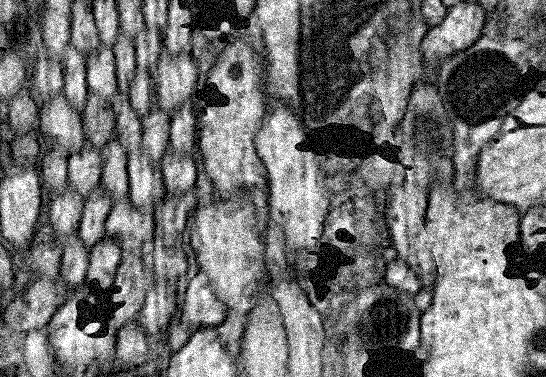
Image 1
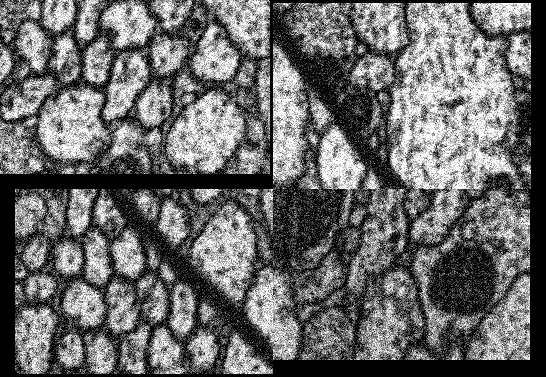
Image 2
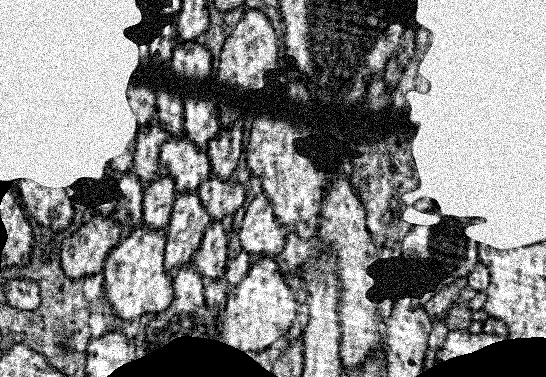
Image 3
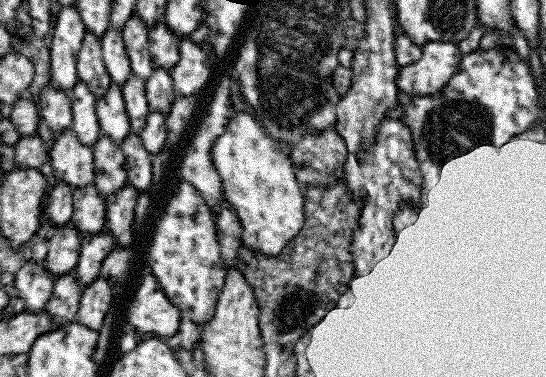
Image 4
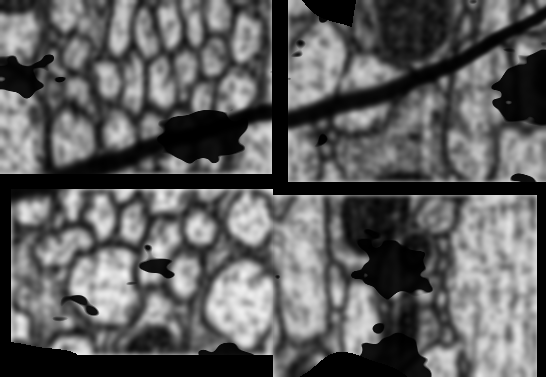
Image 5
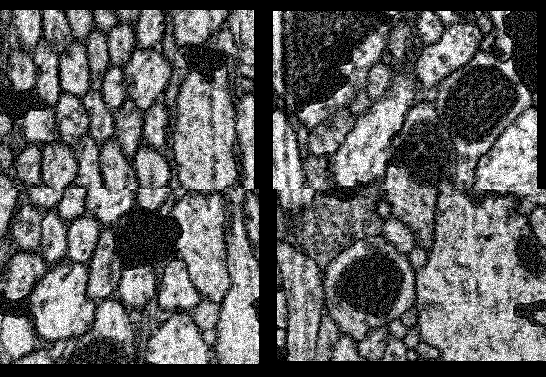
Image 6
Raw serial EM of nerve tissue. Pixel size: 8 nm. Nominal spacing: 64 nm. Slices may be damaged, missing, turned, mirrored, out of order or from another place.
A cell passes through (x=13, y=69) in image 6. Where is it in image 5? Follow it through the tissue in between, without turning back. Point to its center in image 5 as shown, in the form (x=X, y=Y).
(x=108, y=85)

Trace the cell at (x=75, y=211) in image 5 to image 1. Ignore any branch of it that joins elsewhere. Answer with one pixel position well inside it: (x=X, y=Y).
(x=45, y=257)

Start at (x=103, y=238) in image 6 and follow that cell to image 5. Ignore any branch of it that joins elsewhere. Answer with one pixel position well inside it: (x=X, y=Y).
(x=165, y=236)

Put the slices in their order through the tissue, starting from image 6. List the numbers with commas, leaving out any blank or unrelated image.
6, 1, 3, 4, 2, 5

